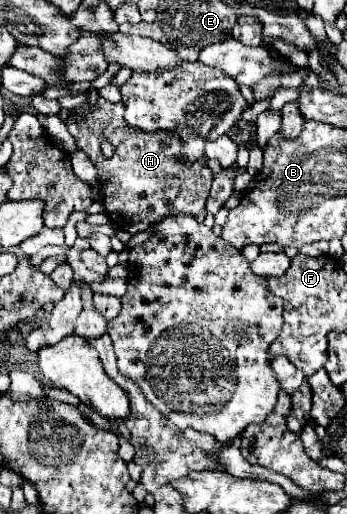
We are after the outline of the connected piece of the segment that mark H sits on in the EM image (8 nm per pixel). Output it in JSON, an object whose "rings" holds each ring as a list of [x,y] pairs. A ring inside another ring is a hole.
{"rings":[[[99,98],[95,110],[87,112],[85,106],[79,106],[77,120],[67,124],[77,142],[77,148],[87,152],[97,166],[99,190],[103,190],[103,206],[109,220],[115,226],[129,230],[131,234],[181,212],[191,214],[203,222],[207,216],[205,202],[213,184],[213,174],[205,166],[205,158],[197,160],[197,164],[185,164],[181,160],[181,142],[177,136],[165,132],[145,134],[143,130],[137,130],[123,120],[123,110],[125,108],[121,102],[111,104]],[[105,138],[115,146],[113,158],[103,158],[101,154],[99,144]]]}

